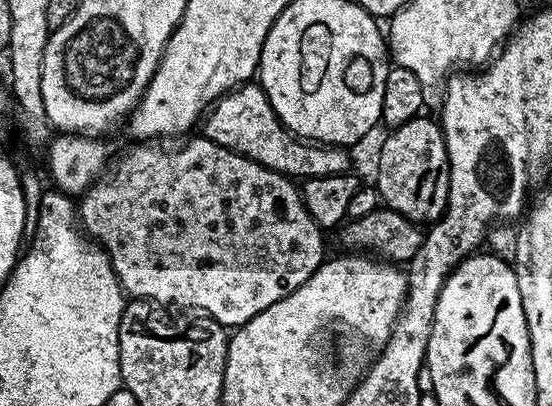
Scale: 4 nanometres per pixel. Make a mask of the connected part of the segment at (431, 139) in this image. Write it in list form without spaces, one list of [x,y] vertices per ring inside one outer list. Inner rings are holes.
[[[420,114],[386,134],[379,148],[379,173],[373,179],[379,199],[416,224],[430,225],[443,215],[449,198],[449,158],[443,129],[438,119]]]

